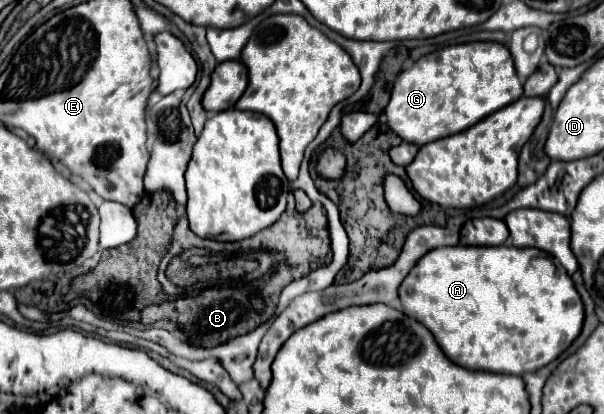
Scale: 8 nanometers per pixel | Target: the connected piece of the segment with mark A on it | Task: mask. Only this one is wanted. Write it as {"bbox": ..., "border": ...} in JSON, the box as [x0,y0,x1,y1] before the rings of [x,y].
{"bbox":[400,246,584,374],"border":[[[452,246],[452,248],[434,248],[432,252],[428,252],[428,256],[422,256],[416,264],[416,268],[412,268],[412,272],[406,276],[404,284],[400,286],[400,302],[402,302],[402,312],[406,312],[408,316],[420,320],[424,326],[428,326],[436,338],[436,342],[440,344],[440,348],[444,350],[444,354],[450,356],[452,362],[456,362],[458,366],[470,368],[470,370],[488,370],[488,372],[500,372],[500,374],[526,374],[526,372],[536,372],[540,368],[544,368],[546,364],[550,364],[552,360],[556,360],[580,334],[582,324],[584,324],[584,304],[580,294],[574,288],[572,278],[568,276],[568,272],[560,266],[554,264],[552,256],[538,250],[538,248],[516,248],[516,246]]]}

